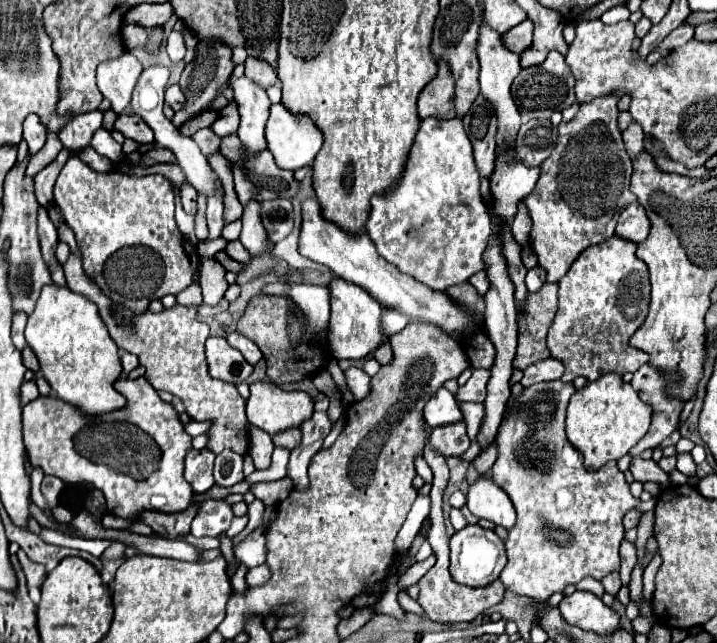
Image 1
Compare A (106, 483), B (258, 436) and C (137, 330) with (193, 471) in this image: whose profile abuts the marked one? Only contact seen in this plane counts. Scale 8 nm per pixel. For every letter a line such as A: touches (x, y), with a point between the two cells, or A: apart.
A: touches (183, 472)
B: apart
C: touches (210, 450)

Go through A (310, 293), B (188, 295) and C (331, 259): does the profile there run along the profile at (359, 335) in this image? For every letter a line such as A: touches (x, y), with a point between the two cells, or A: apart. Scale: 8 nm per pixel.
A: touches (330, 310)
B: apart
C: touches (361, 288)

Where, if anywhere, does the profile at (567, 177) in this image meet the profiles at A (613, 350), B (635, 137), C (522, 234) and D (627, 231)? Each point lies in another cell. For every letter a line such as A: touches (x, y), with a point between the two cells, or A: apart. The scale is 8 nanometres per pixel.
A: touches (581, 253)
B: touches (625, 147)
C: touches (530, 221)
D: touches (620, 214)

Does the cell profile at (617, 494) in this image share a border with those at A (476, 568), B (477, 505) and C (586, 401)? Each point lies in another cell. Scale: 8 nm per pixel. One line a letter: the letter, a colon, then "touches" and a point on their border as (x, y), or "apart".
A: touches (506, 559)
B: touches (507, 496)
C: touches (575, 446)

